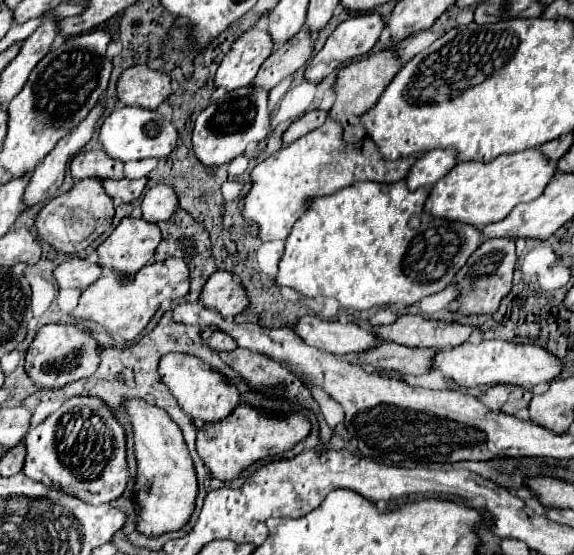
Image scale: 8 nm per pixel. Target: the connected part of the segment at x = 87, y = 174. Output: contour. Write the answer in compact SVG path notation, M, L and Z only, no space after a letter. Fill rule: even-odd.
M100 148L88 150L84 154L76 154L70 162L70 172L74 180L120 180L122 178L122 162L108 158Z

